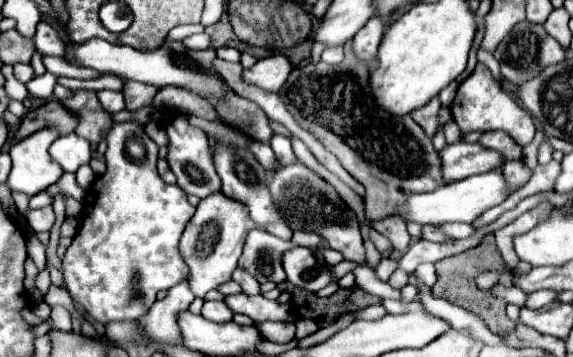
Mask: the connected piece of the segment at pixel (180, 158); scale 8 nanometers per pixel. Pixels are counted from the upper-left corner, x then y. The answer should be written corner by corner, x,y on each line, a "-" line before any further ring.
177,115
173,119
167,119
165,131
167,131
167,137
169,137
167,161
169,161
171,171
177,177
177,185
187,195
197,195
199,199
205,199
211,193
219,191
221,189
221,179
217,177
217,171
215,171
215,165
213,165
213,157
211,157
211,149
209,149
209,139
203,133
203,129
193,127
185,117

